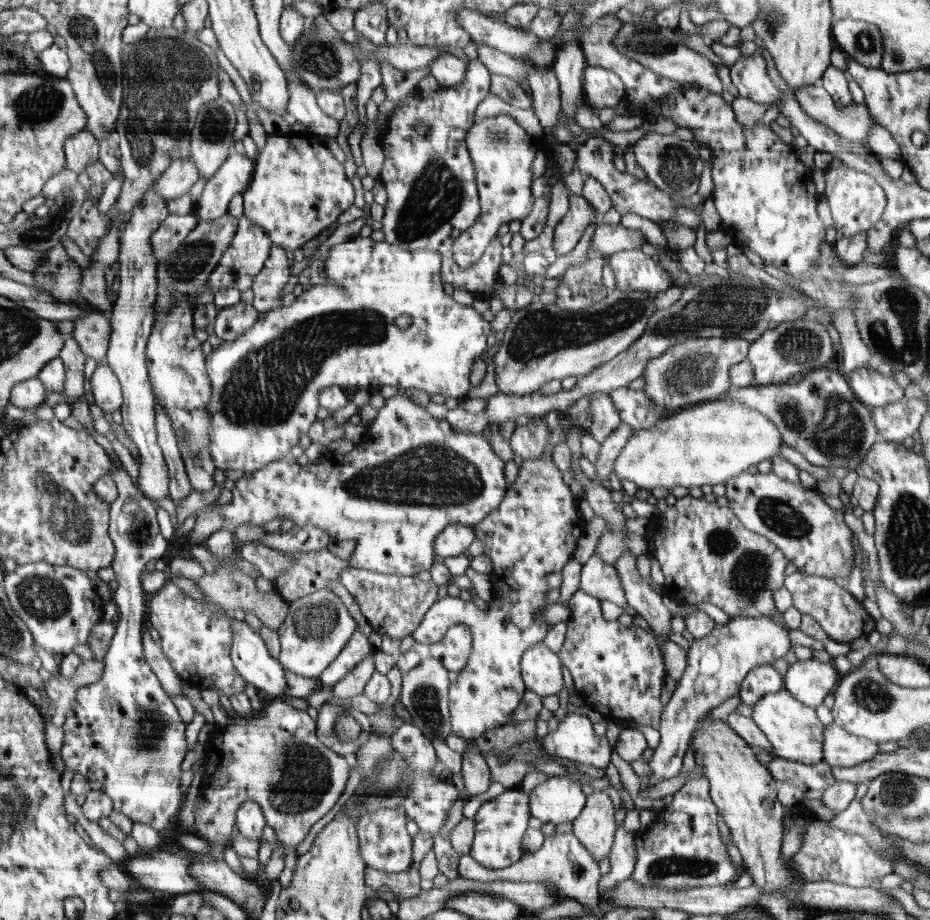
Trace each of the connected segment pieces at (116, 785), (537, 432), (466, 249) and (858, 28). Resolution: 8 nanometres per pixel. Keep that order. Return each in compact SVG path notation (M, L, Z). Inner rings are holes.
M113 463L112 476L118 489L110 508L113 543L116 545L115 564L112 566L118 580L118 588L114 592L112 601L116 604L118 615L115 618L115 634L104 656L104 669L102 677L85 688L79 689L74 694L69 714L63 724L64 741L62 741L61 760L68 770L74 774L86 776L94 790L100 790L113 800L113 810L117 813L128 814L130 820L147 824L160 831L174 820L177 822L178 808L182 804L184 792L180 792L180 764L186 754L186 740L184 740L184 726L180 713L171 702L169 694L160 684L160 680L150 664L144 660L142 642L142 620L146 604L144 604L144 586L141 584L140 575L145 570L146 564L152 559L162 559L168 543L160 533L156 519L156 508L152 500L134 486L132 479L124 466L118 467Z
M528 418L528 423L516 425L509 440L514 454L522 456L523 460L540 459L546 451L546 443L550 442L551 430L543 418Z
M506 114L477 118L473 126L470 136L465 137L465 144L470 144L470 152L474 152L473 164L478 164L477 188L482 188L482 224L464 231L454 242L454 262L460 268L470 268L478 262L484 250L498 236L498 228L508 222L525 220L533 212L535 204L532 196L532 162L536 158L536 146L532 136L528 136L524 128Z
M834 19L832 27L834 46L858 64L870 69L881 68L884 38L876 24L854 19Z

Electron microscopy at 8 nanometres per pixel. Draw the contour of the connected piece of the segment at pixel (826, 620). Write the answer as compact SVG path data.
M797 571L785 578L783 586L791 593L793 606L801 615L810 615L836 642L851 644L876 630L874 618L866 612L862 603L842 588L838 581Z

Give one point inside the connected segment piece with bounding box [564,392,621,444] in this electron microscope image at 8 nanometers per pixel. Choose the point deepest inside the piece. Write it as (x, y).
(596, 414)

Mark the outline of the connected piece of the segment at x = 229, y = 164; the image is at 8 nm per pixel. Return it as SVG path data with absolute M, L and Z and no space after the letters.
M231 152L217 174L206 181L200 198L195 204L199 221L214 221L229 213L229 202L235 194L243 193L250 184L254 161Z

